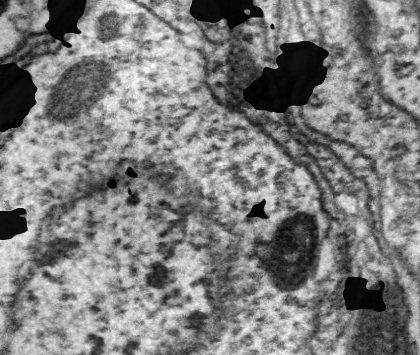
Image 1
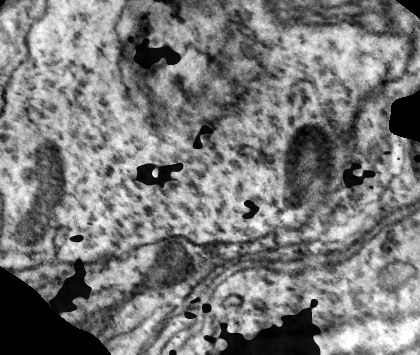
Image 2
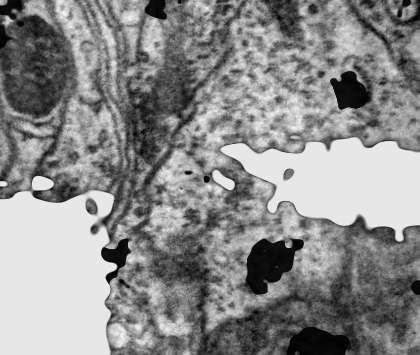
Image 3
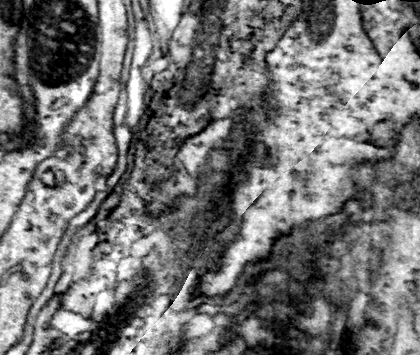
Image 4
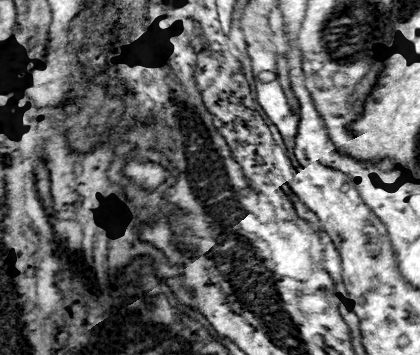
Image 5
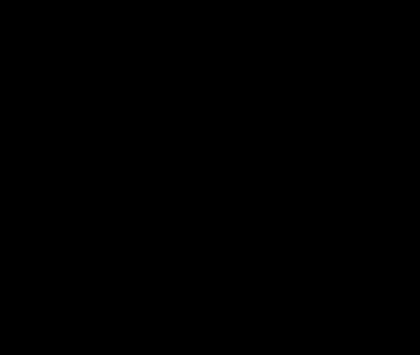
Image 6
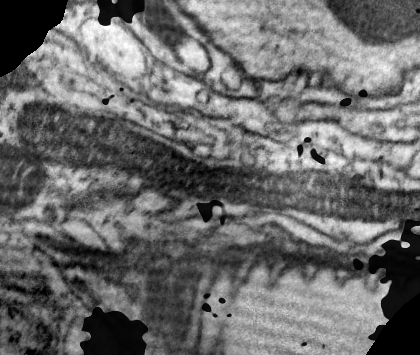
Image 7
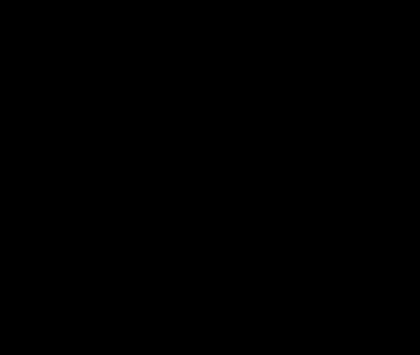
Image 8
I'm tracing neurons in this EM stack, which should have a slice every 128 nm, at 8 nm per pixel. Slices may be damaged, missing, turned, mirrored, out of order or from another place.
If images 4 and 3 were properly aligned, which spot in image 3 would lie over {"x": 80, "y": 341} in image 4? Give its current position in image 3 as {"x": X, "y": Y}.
{"x": 136, "y": 353}

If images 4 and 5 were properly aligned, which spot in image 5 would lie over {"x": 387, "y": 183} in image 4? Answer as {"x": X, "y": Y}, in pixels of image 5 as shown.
{"x": 59, "y": 183}

